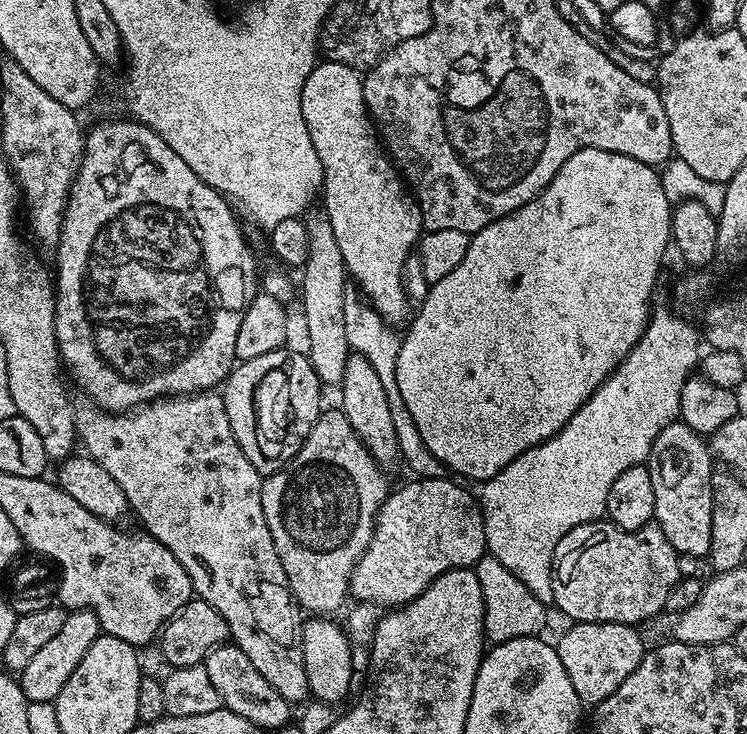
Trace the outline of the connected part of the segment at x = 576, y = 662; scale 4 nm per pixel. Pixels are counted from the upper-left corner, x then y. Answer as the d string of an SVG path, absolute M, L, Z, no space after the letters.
M586 622L573 623L568 627L572 628L561 634L560 641L555 641L556 653L558 658L562 658L562 666L566 666L566 674L574 685L574 694L578 694L581 705L598 705L610 698L610 694L614 694L614 690L618 690L618 686L630 678L630 674L634 674L644 657L646 643L630 624Z

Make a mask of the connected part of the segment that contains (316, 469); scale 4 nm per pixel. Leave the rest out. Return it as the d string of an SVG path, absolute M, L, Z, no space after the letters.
M321 411L319 418L314 422L314 430L310 430L306 442L300 447L296 457L284 468L279 468L277 472L271 473L260 485L262 514L266 514L266 526L270 526L270 534L274 538L274 550L278 550L278 558L282 562L282 570L286 570L286 578L288 579L293 598L295 598L301 609L308 614L336 614L332 612L338 611L343 606L344 599L349 599L350 589L348 583L352 577L352 571L356 563L362 558L366 546L370 546L372 532L376 529L376 515L379 514L380 507L384 505L384 500L390 491L388 480L384 477L385 469L377 464L374 457L368 453L366 446L358 438L358 434L354 434L354 430L350 426L348 419L344 417L343 411L335 411Z

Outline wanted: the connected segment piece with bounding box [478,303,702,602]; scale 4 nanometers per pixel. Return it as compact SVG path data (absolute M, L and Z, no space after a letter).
M658 304L651 309L648 324L644 328L642 338L632 347L630 354L626 354L626 358L616 367L616 370L604 379L602 386L598 386L596 393L576 411L574 418L570 418L570 422L566 426L562 426L562 430L558 434L554 434L546 442L526 450L521 456L514 458L514 462L510 462L510 466L506 466L498 474L494 474L494 478L483 481L481 488L484 489L478 492L480 513L484 515L484 529L486 530L486 542L488 543L487 551L502 566L506 566L510 573L514 574L518 581L522 582L522 585L530 590L530 593L536 595L543 602L548 602L552 599L552 559L558 542L562 542L562 538L566 538L566 534L570 534L570 530L574 530L574 526L594 522L607 513L608 495L610 494L610 486L614 486L614 478L618 478L618 474L622 474L622 470L630 470L630 466L644 464L654 446L654 438L658 438L658 434L666 426L677 423L680 415L680 403L682 402L682 386L686 386L689 376L697 371L702 359L702 347L700 348L700 344L702 345L701 329L697 325L695 328L686 317L679 316L676 312L671 312L666 305Z

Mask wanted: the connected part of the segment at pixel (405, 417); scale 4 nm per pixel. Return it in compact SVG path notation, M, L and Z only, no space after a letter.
M348 294L344 297L346 338L348 339L349 349L355 355L366 358L366 362L370 362L370 366L374 366L378 378L382 381L382 386L386 390L386 402L390 402L390 414L394 418L396 437L400 447L399 459L402 464L404 460L405 466L412 471L411 475L413 477L439 480L446 472L444 464L438 462L438 458L434 458L434 454L430 454L426 442L422 442L422 434L418 434L418 426L414 426L414 418L410 418L410 410L406 410L406 402L402 402L402 394L398 394L396 371L398 370L398 350L402 339L401 333L394 330L393 325L387 324L371 304L361 299L359 295L356 296Z

